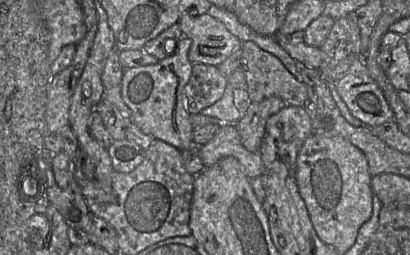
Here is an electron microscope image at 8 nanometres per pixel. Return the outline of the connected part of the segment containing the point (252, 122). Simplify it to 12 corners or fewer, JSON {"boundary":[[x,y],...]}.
{"boundary":[[280,97],[252,103],[236,123],[241,142],[259,150],[267,120],[287,104]]}

